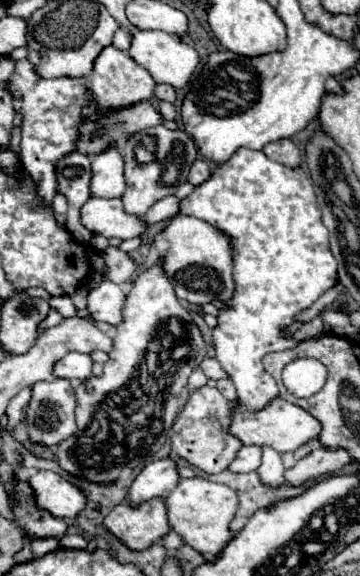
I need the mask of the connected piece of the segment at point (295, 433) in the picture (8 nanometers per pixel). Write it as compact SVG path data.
M275 398L265 410L261 412L251 412L243 404L233 412L233 422L231 422L231 434L237 436L243 444L257 444L257 446L271 446L277 452L293 452L307 444L309 440L319 438L321 434L321 422L313 418L307 410L285 402L283 398Z

